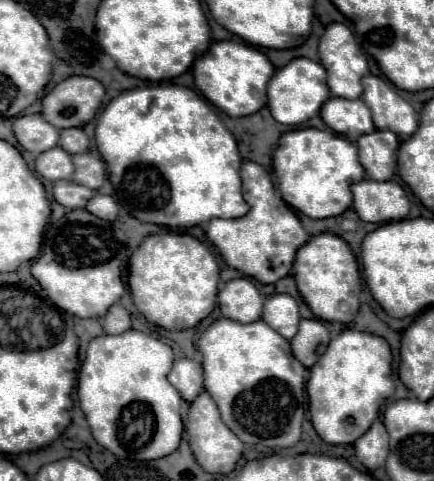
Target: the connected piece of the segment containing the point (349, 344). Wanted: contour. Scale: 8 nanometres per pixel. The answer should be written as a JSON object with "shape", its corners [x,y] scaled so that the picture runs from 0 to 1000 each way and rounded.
{"shape":[[[806,682],[788,686],[774,703],[765,703],[747,740],[714,765],[714,790],[705,798],[705,815],[714,823],[714,873],[733,906],[756,923],[811,923],[871,869],[876,840],[908,819],[899,715],[880,699],[853,690],[829,690]]]}

